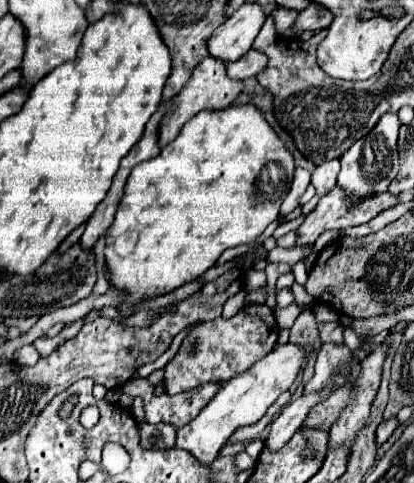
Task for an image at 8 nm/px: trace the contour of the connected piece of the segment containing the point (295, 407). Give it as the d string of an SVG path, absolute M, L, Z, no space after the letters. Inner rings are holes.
M327 389L321 391L321 393L315 393L315 395L303 395L295 401L291 401L281 413L279 417L273 421L267 437L265 437L265 447L271 447L271 451L277 451L281 449L291 437L293 433L299 429L299 425L303 423L303 419L307 417L309 409L319 403L321 399L327 397Z

